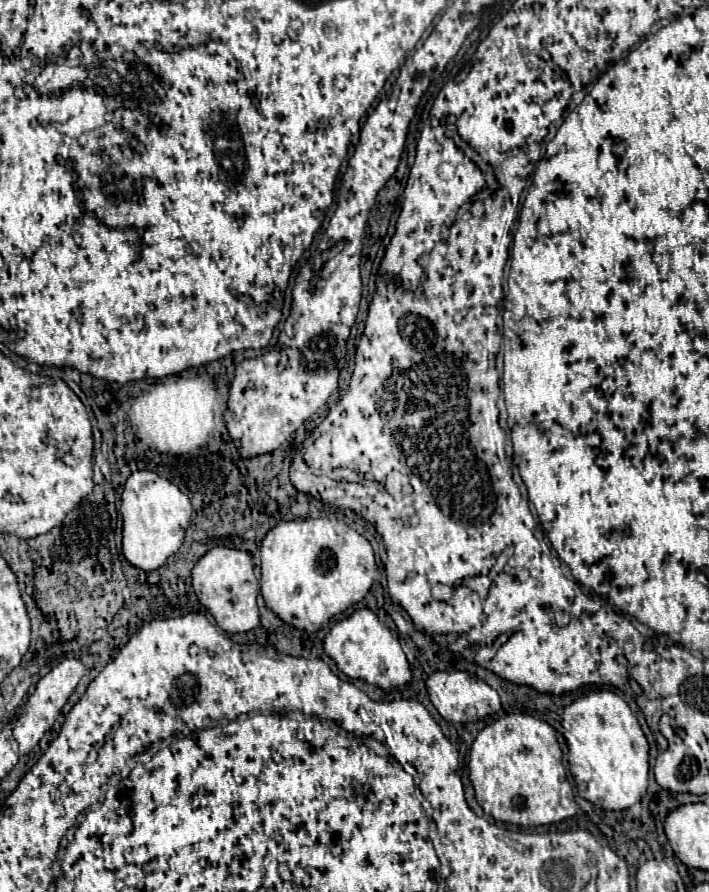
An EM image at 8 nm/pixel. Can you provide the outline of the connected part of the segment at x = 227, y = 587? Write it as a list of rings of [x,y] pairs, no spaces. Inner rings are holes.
[[[216,546],[208,550],[192,568],[192,588],[200,604],[214,616],[216,624],[224,632],[248,632],[260,624],[256,606],[260,584],[254,576],[252,558],[246,552],[226,546]]]

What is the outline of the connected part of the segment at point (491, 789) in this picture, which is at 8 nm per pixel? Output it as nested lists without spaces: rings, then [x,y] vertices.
[[[505,714],[488,724],[470,748],[468,770],[478,804],[496,822],[529,829],[560,822],[578,810],[572,788],[566,782],[556,730],[532,715]]]

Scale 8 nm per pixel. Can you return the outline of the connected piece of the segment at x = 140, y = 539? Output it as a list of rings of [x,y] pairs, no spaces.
[[[138,470],[126,480],[120,514],[124,518],[124,558],[132,566],[150,572],[160,568],[168,560],[168,556],[172,556],[180,548],[184,530],[190,524],[192,504],[176,484],[160,478],[150,470]]]

